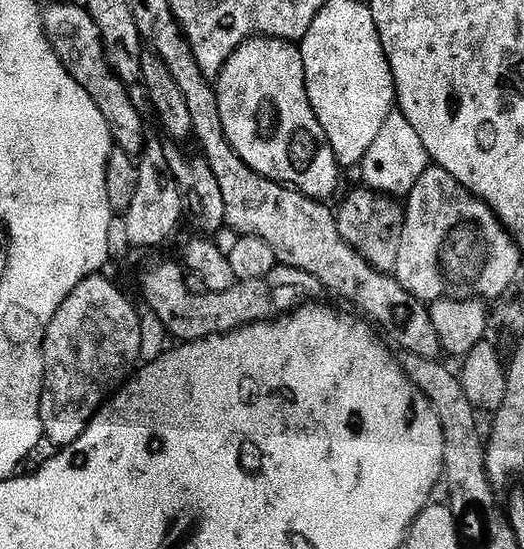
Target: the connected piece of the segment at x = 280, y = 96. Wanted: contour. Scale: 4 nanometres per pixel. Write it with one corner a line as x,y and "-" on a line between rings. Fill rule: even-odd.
250,37
244,41
240,47
231,55
231,59
227,61
224,71
215,83
216,93
218,97
218,111
222,117
222,127
225,132
230,146
239,156
257,173
261,173
265,177
269,177
273,181
278,181
282,185
295,187
300,193
305,193
307,197
311,197
316,201
328,202
329,196
337,189
337,184
341,181
342,166
337,163
337,156
331,147
331,143
327,139
327,135
323,131
323,127
319,123
319,119
315,115
315,111
309,102
307,95
307,83
305,82
305,68
303,67
303,55
300,48
292,41
280,41
277,37

